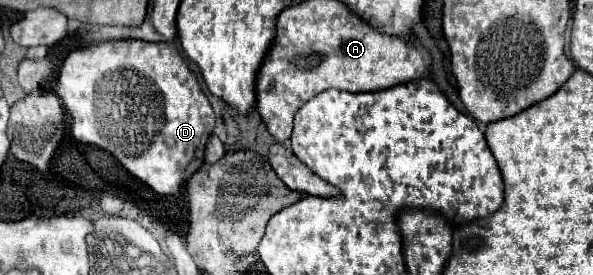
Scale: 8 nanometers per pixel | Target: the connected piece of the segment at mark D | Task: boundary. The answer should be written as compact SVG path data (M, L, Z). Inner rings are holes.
M112 40L74 50L58 72L56 94L71 120L69 132L75 142L110 152L130 174L162 196L178 192L204 162L204 146L216 122L214 110L174 44Z

